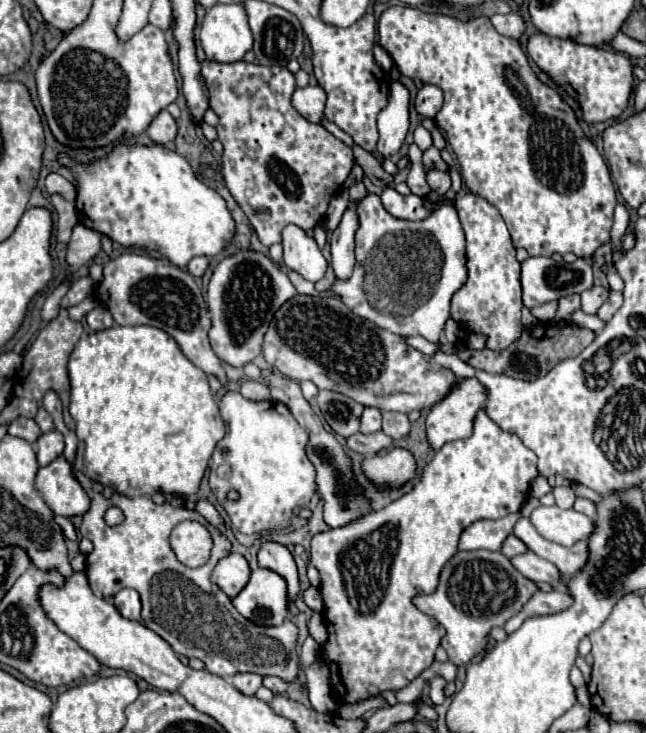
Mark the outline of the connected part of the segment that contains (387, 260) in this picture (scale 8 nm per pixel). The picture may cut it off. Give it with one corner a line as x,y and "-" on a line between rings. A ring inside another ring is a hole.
367,193
355,201
359,229
355,233
355,271
347,281
335,281
333,291
359,317
373,321
381,329
395,335
421,335
431,343
439,343
445,321
451,317
451,299
467,281
467,249
465,233
453,205
443,203
423,221
407,221
393,217
381,203
377,193

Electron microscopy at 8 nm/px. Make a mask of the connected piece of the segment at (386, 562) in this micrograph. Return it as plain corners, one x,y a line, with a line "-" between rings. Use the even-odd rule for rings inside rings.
479,411
473,435
463,441
445,443
431,463
427,463
421,481
411,493
381,511
355,519
345,527
329,529
311,539
309,557
321,577
319,591
327,621
327,641
321,647
321,659
329,665
331,679
339,673
343,687
347,687
341,697
343,703
361,703
387,689
403,689
421,675
421,671
431,667
445,629
433,617
421,613
415,607
413,597
419,593
435,593
439,573
457,553
457,543
465,527
477,519
501,519
509,513
517,513
537,475
535,453
527,449
517,435
503,431
485,411

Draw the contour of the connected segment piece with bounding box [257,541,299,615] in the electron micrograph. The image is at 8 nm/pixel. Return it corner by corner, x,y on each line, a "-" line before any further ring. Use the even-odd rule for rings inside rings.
265,541
265,543
261,543
257,559
259,559
261,567
271,569
271,571
279,573
281,577
285,577
287,589
289,589
289,611
295,615
297,609
293,607
293,599
299,593
299,579
297,579
297,567
295,567
291,551
285,545
279,545
275,541

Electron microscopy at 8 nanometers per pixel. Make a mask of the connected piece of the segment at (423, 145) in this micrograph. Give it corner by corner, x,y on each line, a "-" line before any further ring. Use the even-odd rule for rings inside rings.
417,125
415,129
415,143
421,151
427,151
431,147
431,133
423,125

